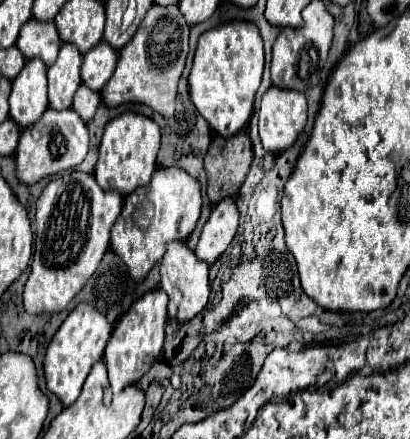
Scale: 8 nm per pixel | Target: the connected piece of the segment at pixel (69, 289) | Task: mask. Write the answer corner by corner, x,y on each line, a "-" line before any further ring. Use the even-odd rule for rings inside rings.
81,171
63,173
61,177
53,179
37,199
37,215
35,215
35,247
33,247
33,261
31,271
25,283
23,301
27,313
59,313
63,311
71,299
83,289
87,279
99,267
107,247
109,247
109,231
117,221
123,209
123,195
115,191
103,191
95,177

